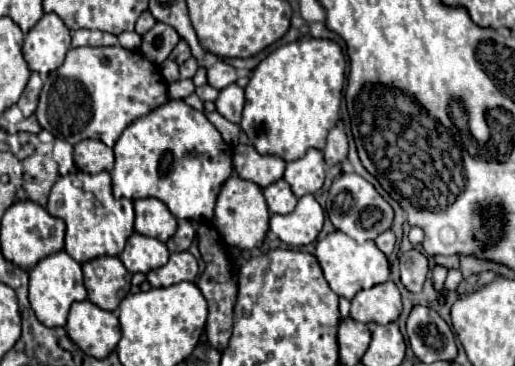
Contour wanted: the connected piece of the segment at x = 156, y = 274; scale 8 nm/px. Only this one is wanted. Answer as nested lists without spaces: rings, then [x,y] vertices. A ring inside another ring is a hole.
[[[178,251],[170,255],[170,261],[164,267],[158,267],[148,273],[148,281],[152,287],[170,287],[182,281],[196,281],[198,263],[192,253]]]

